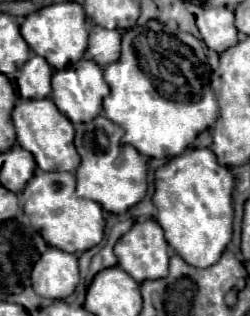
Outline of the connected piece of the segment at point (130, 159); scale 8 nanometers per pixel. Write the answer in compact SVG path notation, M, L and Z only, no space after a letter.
M97 116L89 124L75 124L75 146L81 156L81 166L75 172L77 194L81 198L89 198L89 200L99 202L107 212L115 212L115 214L121 214L121 212L129 210L131 206L135 206L147 192L147 162L133 146L121 142L123 134L125 134L123 128L109 122L109 118L105 118L105 116Z

